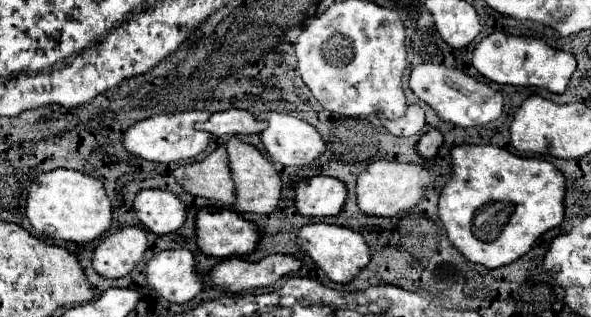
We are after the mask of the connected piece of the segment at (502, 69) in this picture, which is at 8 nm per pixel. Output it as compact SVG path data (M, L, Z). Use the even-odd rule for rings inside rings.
M491 33L487 35L473 51L471 59L473 67L489 81L495 83L507 83L507 85L531 85L541 87L551 93L563 93L573 71L575 71L575 57L565 51L551 49L547 43L537 39L523 39L523 37L511 37L505 33Z

